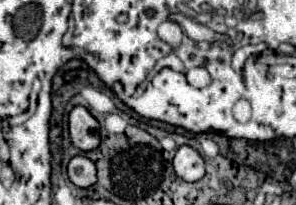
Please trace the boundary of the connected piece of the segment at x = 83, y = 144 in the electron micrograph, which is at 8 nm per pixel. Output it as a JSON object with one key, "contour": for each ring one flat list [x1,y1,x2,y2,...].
{"contour":[[75,107,69,113,69,133,73,145,81,151,91,151,99,145,99,123,85,107]]}

